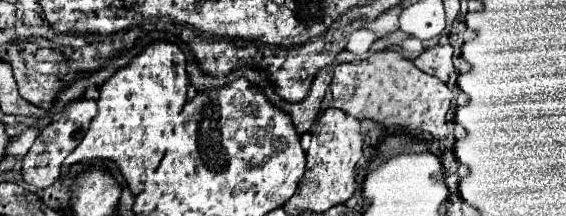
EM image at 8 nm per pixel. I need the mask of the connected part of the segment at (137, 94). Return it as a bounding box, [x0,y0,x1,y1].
[61,40,189,194]

